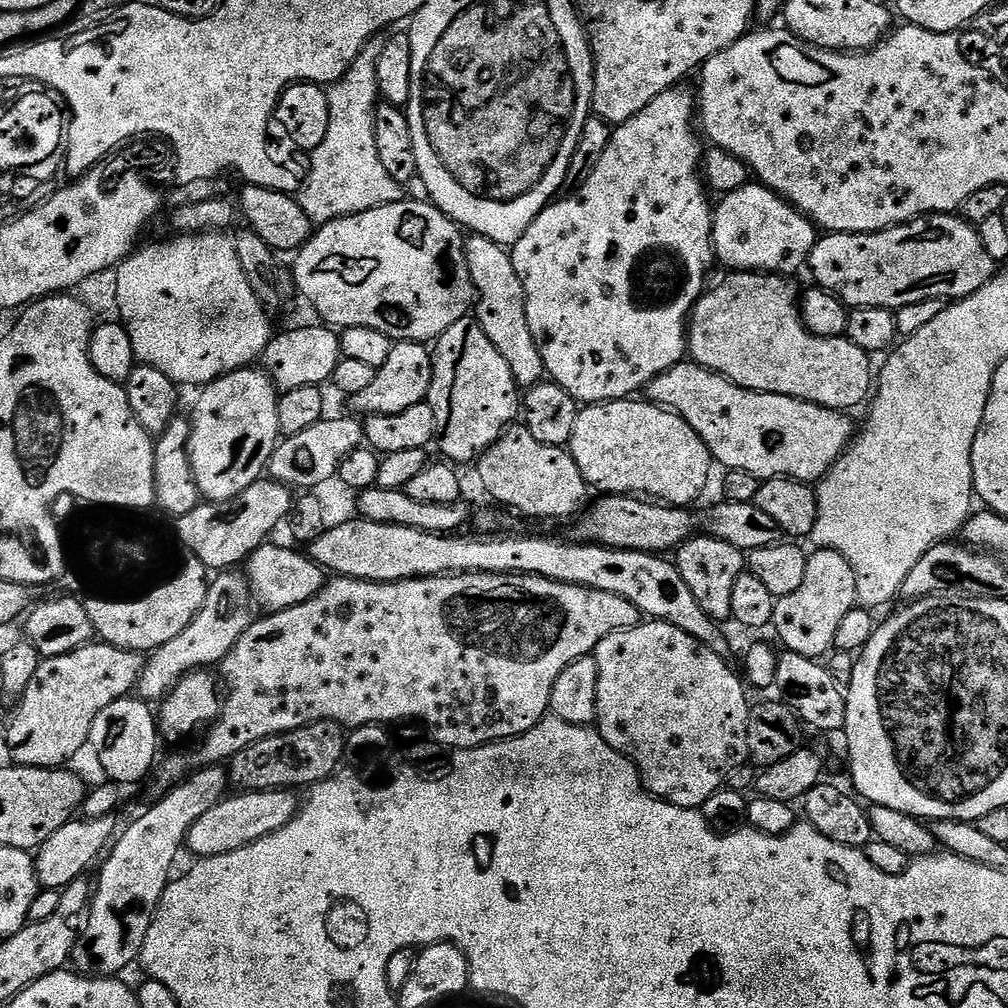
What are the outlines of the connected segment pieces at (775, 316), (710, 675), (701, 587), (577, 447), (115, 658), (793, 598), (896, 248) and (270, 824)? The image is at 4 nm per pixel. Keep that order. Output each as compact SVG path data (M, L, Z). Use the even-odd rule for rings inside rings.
M739 270L727 274L725 280L713 283L705 291L692 310L688 322L688 352L695 363L725 376L739 388L782 394L823 408L852 410L848 408L856 408L864 399L864 403L869 399L874 388L873 357L844 336L822 338L808 331L800 318L801 293L796 293L787 275Z
M649 619L647 622L641 622L637 628L628 628L624 632L615 632L602 638L602 642L598 642L594 655L598 662L598 710L596 711L595 727L600 736L606 738L606 742L610 746L614 746L614 750L618 750L639 770L644 788L653 796L674 806L703 809L704 803L725 787L727 780L724 779L731 772L738 771L744 763L746 765L749 763L748 714L750 699L748 700L747 694L744 693L745 681L738 675L737 669L735 672L728 665L729 661L725 657L714 654L714 650L710 650L705 644L698 642L698 638L686 634L686 630L678 630L678 626L667 624L665 620Z
M697 534L680 545L674 556L674 563L682 574L686 586L690 586L694 598L698 598L698 606L702 606L702 610L706 610L706 614L710 614L712 620L727 621L732 615L734 582L738 582L740 575L746 571L745 553L730 546L730 542L722 542L707 534Z
M629 398L626 400L611 400L605 404L590 404L581 407L576 413L574 422L574 434L572 440L566 445L567 451L572 453L574 462L578 470L582 470L582 478L587 482L589 489L597 493L607 494L610 496L634 496L637 498L647 498L652 502L659 502L665 506L692 506L692 503L699 498L704 492L704 487L708 484L708 475L714 469L712 455L708 452L706 442L698 438L698 434L688 425L684 419L676 412L669 412L667 408L660 407L659 404L649 402L644 398Z
M93 642L74 650L70 654L50 656L41 659L38 674L30 678L30 686L26 686L23 696L19 697L20 709L8 728L8 748L17 765L21 768L58 768L69 763L68 759L89 743L94 718L110 706L110 702L118 702L129 695L128 692L140 683L140 675L144 673L146 660L141 653L131 652L125 648L115 648L113 644Z
M816 548L809 555L802 586L798 586L794 594L777 599L770 628L776 631L777 638L784 643L787 651L816 660L827 657L833 651L838 626L854 607L857 607L856 579L850 562L846 562L846 558L834 550Z
M956 214L918 216L909 224L899 224L881 232L833 232L817 239L808 256L807 267L825 292L834 292L845 306L854 308L890 308L914 306L914 302L942 300L955 302L982 290L998 271L997 264L986 254L980 233Z
M292 790L244 792L236 795L240 796L229 795L218 806L214 806L214 810L206 810L206 814L202 814L202 818L190 826L186 848L193 852L193 857L221 856L248 848L254 842L285 828L298 811L297 793Z

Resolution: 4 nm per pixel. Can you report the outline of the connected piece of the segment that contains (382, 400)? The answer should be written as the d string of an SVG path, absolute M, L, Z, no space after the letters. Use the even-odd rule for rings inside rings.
M402 340L393 343L390 358L376 370L374 382L370 382L370 387L351 396L350 404L353 408L351 411L364 418L378 414L402 414L402 410L410 410L410 406L425 403L431 385L432 352L429 345L416 344L413 340Z

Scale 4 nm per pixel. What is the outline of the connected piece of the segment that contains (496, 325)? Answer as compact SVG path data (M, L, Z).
M472 234L467 237L464 253L476 299L475 319L480 321L482 330L486 330L486 338L494 342L494 350L506 358L506 366L510 366L510 374L514 374L517 385L524 390L534 387L545 379L546 373L534 334L530 334L530 322L526 322L524 287L514 270L509 249L490 238Z

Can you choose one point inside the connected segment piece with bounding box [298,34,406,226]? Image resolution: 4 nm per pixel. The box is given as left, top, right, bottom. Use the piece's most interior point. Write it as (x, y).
(345, 176)

